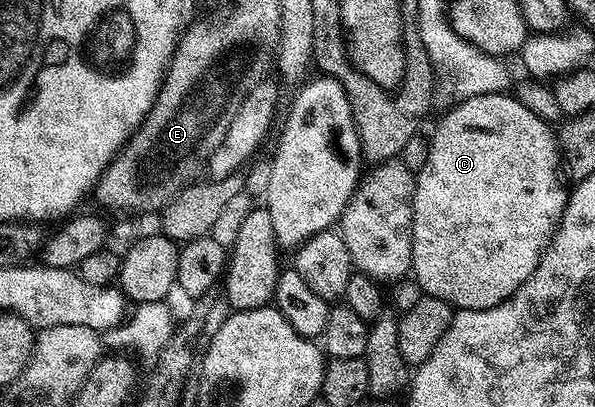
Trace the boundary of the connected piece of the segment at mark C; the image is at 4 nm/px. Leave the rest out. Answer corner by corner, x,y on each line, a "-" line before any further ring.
510,93
501,94
473,94
464,97
444,116
435,130
435,135
429,138
429,160
425,160
425,168
417,172
415,179
415,195
413,196
413,220
411,221
411,270
413,278
419,281
424,295
440,298
450,302
452,307
459,310
484,310
501,304
537,268
541,256
547,251
551,238
559,228
559,221
567,207
569,197
568,187
563,187
559,179
561,170
561,147
557,141
557,134
552,123
539,118
529,108
519,103

